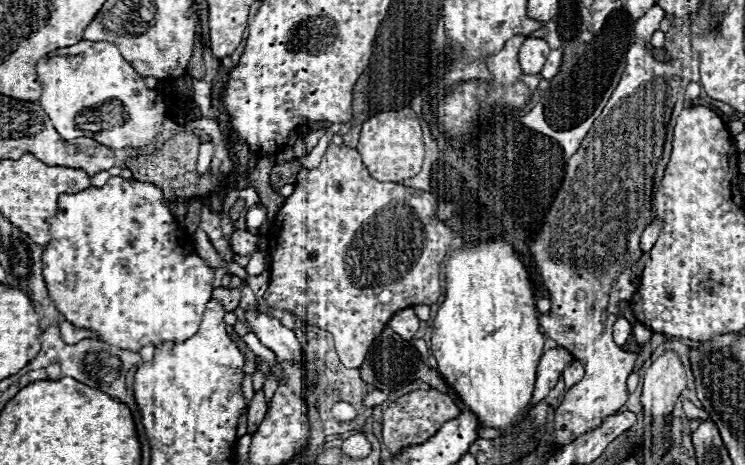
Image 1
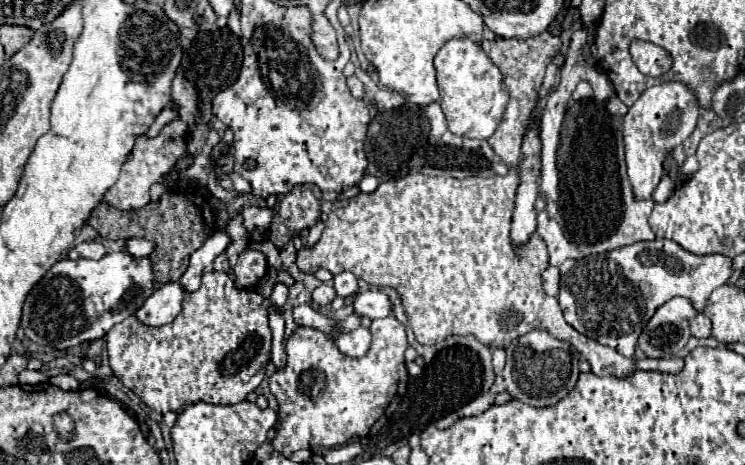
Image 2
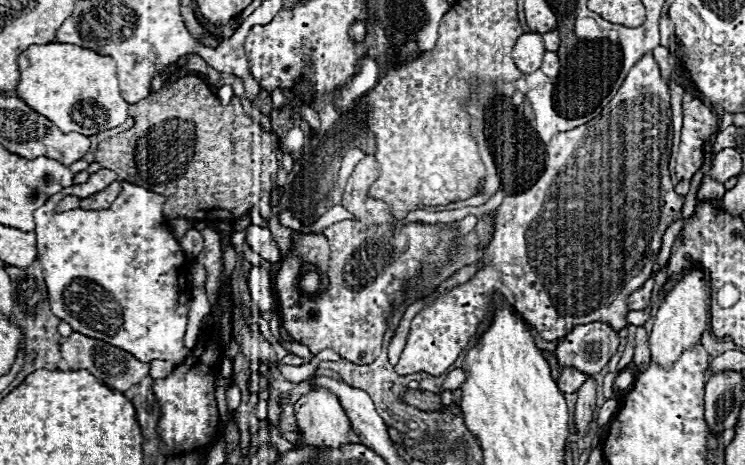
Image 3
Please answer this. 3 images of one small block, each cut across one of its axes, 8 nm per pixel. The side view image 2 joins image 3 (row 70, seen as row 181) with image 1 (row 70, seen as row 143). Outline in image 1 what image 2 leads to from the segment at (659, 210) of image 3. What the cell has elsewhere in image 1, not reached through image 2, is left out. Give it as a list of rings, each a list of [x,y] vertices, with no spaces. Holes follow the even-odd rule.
[[[656,5],[634,22],[635,42],[626,54],[626,70],[620,78],[620,84],[614,90],[610,102],[606,104],[602,116],[596,118],[594,126],[590,128],[578,152],[568,160],[562,188],[558,190],[558,196],[554,198],[546,214],[544,226],[540,228],[536,238],[530,240],[530,252],[534,254],[538,272],[552,300],[552,310],[548,314],[540,314],[540,326],[550,338],[554,338],[560,346],[576,354],[576,358],[586,366],[584,378],[576,382],[574,386],[570,386],[564,402],[556,410],[552,438],[558,444],[558,448],[568,446],[572,440],[580,438],[582,434],[600,428],[604,418],[616,414],[630,396],[630,392],[626,390],[626,378],[634,370],[634,362],[638,354],[624,352],[622,348],[614,344],[613,326],[618,316],[618,302],[630,300],[636,292],[636,288],[630,284],[630,276],[622,275],[620,272],[626,268],[632,268],[642,256],[640,234],[644,232],[648,224],[648,214],[650,214],[650,210],[646,208],[650,198],[644,198],[644,194],[648,190],[648,184],[654,182],[656,164],[660,160],[662,146],[664,146],[666,126],[670,122],[672,106],[676,104],[676,94],[680,88],[680,84],[676,82],[680,82],[682,62],[674,62],[674,64],[656,62],[647,50],[650,37],[659,29],[664,17],[665,12]]]

